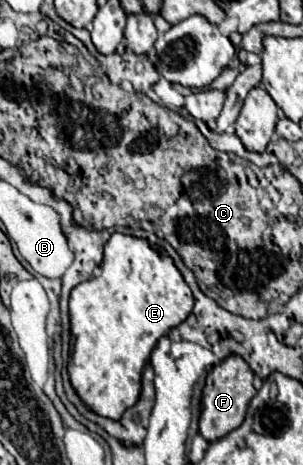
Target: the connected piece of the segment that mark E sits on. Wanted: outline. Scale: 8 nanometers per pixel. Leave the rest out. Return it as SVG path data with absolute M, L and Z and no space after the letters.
M114 232L104 246L102 274L78 284L70 292L70 332L74 334L74 348L68 374L78 398L98 416L120 420L122 412L138 402L142 390L142 370L148 364L156 342L166 336L170 328L176 328L188 318L192 304L192 292L170 258L162 256L146 240Z

